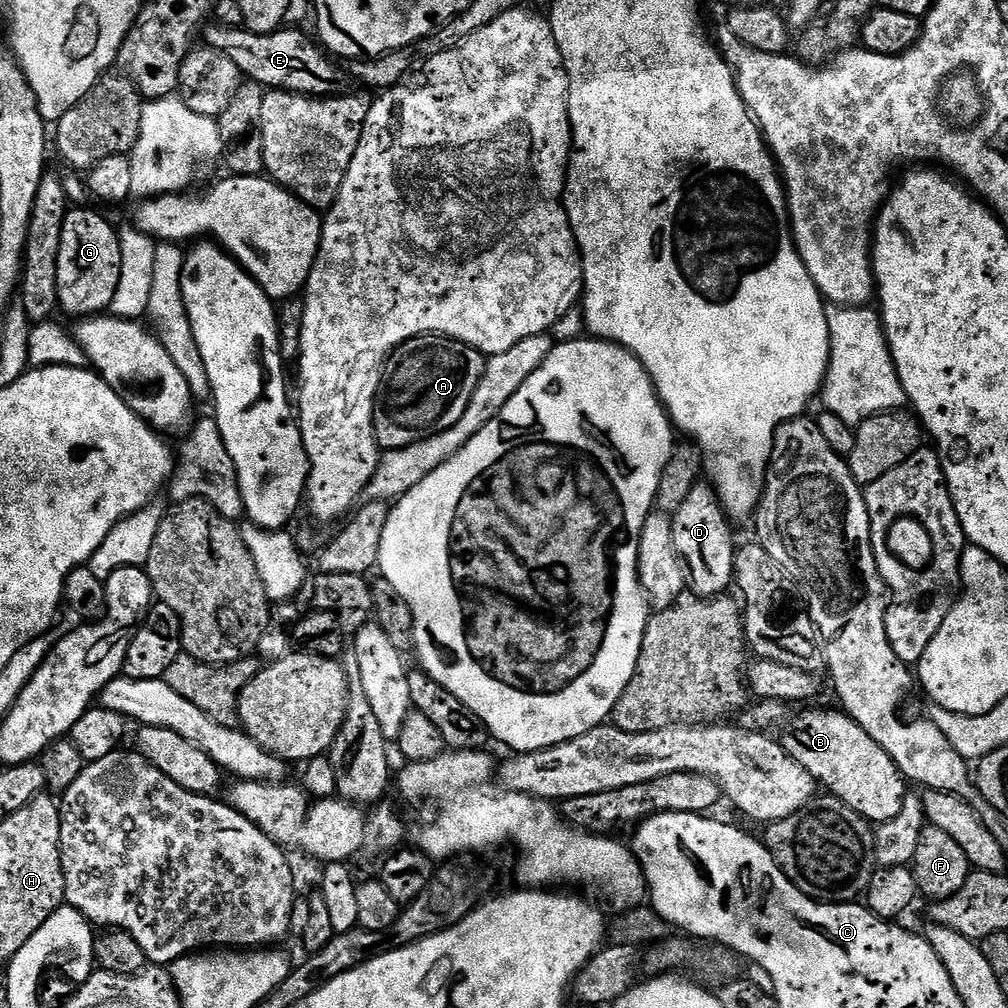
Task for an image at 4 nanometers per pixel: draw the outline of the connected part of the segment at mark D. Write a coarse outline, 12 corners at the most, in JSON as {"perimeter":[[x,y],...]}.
{"perimeter":[[698,482],[671,513],[687,591],[734,584],[738,544],[715,487]]}

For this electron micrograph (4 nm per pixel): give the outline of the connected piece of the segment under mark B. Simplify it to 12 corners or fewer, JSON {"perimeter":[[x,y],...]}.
{"perimeter":[[811,708],[778,739],[821,789],[873,825],[906,781],[847,712]]}

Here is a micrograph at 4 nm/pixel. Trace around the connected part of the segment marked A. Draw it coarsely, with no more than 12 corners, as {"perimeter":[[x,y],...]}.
{"perimeter":[[415,336],[384,363],[376,443],[450,430],[484,376],[484,353]]}

